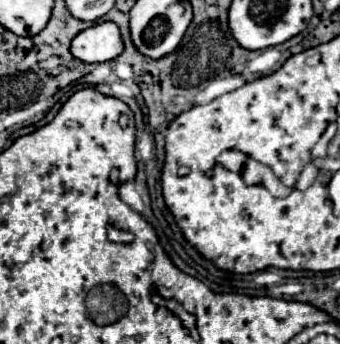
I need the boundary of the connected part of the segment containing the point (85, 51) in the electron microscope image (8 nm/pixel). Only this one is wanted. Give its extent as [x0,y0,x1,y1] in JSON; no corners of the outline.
[71,22,121,62]

